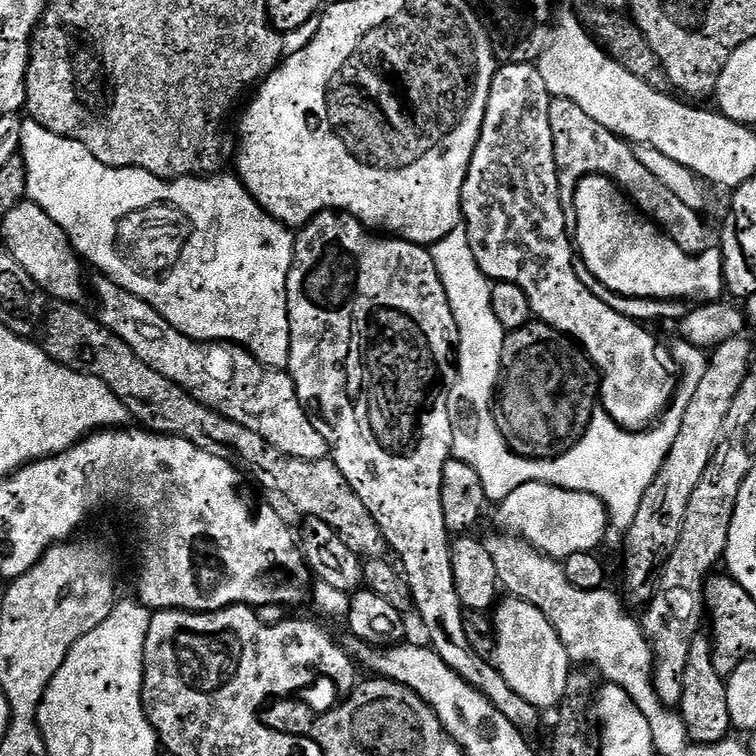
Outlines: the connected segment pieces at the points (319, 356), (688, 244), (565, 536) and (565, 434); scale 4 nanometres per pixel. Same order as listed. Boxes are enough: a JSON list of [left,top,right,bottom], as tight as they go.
[[286,210,541,734],[550,102,713,254],[498,482,610,562],[498,322,601,461]]

